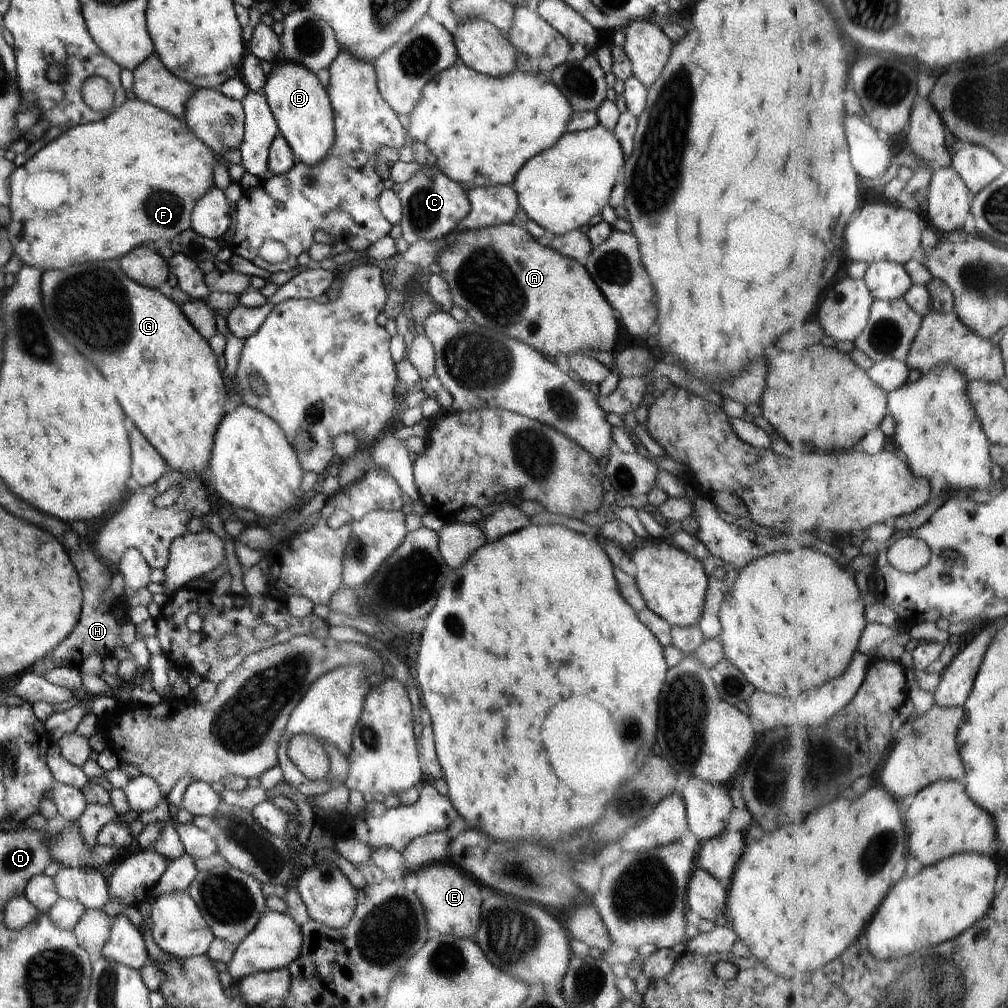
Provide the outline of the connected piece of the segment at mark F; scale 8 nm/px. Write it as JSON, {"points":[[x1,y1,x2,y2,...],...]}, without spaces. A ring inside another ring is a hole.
{"points":[[135,96,133,99,124,101,120,108,111,112,104,120,65,130,57,138,51,138,44,148,11,174,8,187,9,209,12,218,6,227,8,240,12,243,13,252,17,254,17,257,20,257,25,265,42,268,42,270,62,270,62,268,68,268,74,264,84,264,84,262,94,262,94,260,116,261,136,247,152,246,158,240,169,240,174,243,180,234,191,228,191,212,194,206,214,186,213,172,218,160,218,156,189,129,184,119,179,119],[28,196,48,198,48,206,44,206,44,204,36,206,36,204,32,204,32,200,28,200]]}

